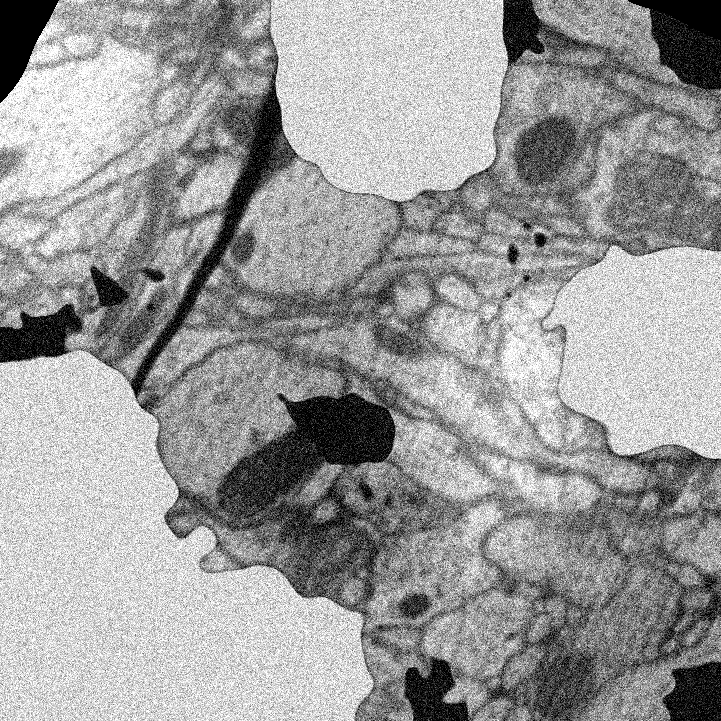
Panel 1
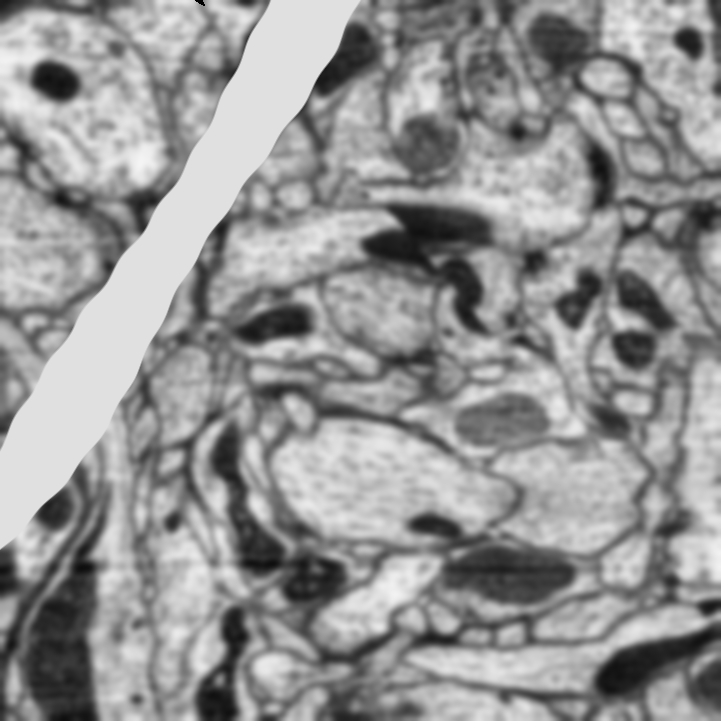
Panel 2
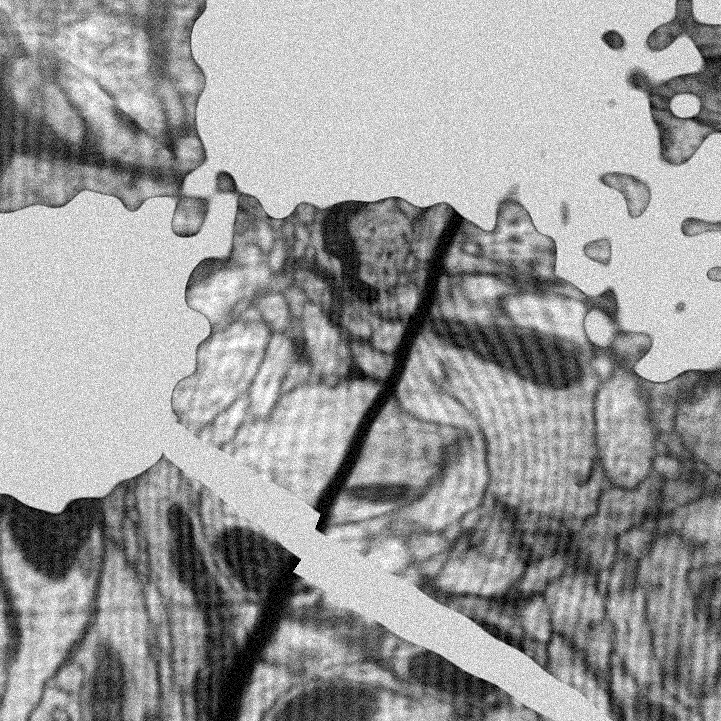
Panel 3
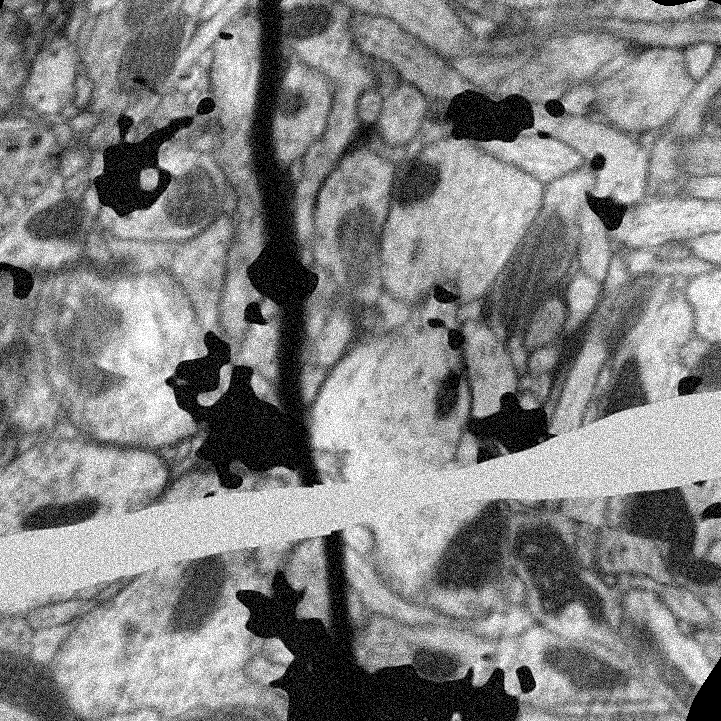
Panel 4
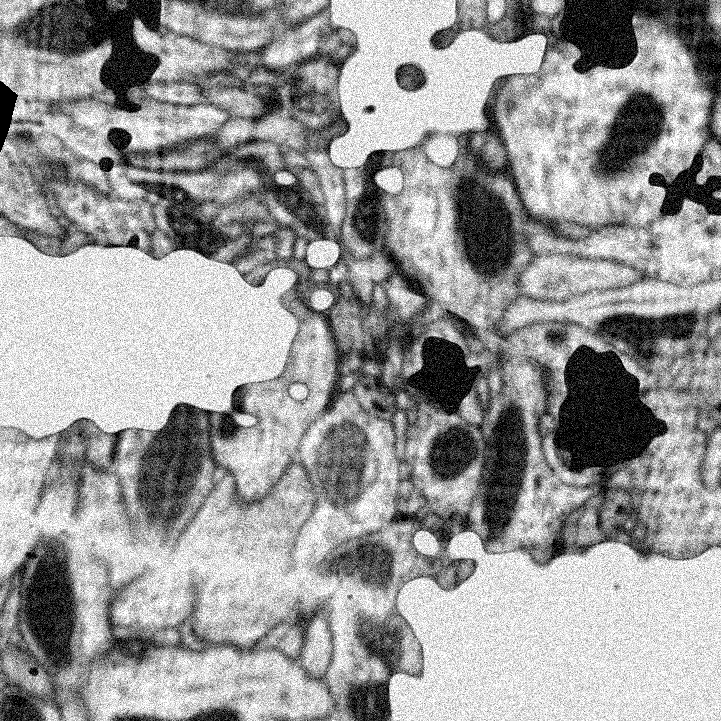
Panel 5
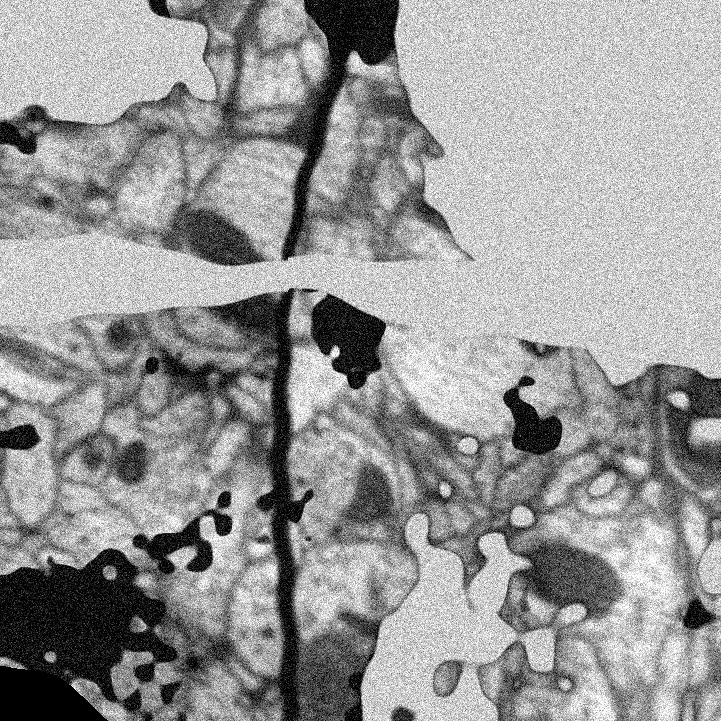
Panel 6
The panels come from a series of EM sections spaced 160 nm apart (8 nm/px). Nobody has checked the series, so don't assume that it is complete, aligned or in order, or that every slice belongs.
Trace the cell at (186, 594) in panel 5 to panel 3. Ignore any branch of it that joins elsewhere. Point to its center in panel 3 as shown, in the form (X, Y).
(625, 446)

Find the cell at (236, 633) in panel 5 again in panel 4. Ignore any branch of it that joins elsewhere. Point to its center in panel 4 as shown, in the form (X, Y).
(464, 209)

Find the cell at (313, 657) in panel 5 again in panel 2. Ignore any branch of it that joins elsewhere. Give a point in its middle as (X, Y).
(635, 402)

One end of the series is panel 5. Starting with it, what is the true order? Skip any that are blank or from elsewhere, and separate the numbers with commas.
5, 2, 4, 3, 6, 1

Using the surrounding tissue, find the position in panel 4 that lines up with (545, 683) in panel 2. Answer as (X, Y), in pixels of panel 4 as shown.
(654, 253)

